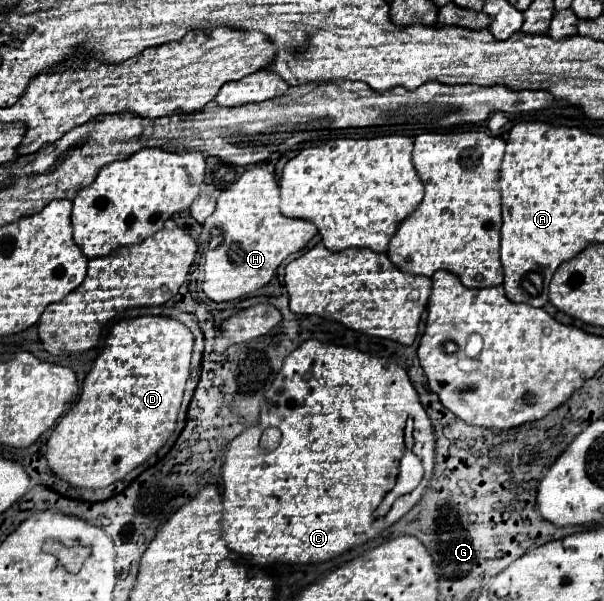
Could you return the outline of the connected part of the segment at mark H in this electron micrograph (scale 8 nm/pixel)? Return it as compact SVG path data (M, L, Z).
M254 165L246 169L234 185L220 193L216 211L202 225L198 237L204 255L202 291L216 303L248 297L270 283L278 265L288 255L304 249L316 233L318 229L314 223L288 219L280 213L278 183L266 167Z

